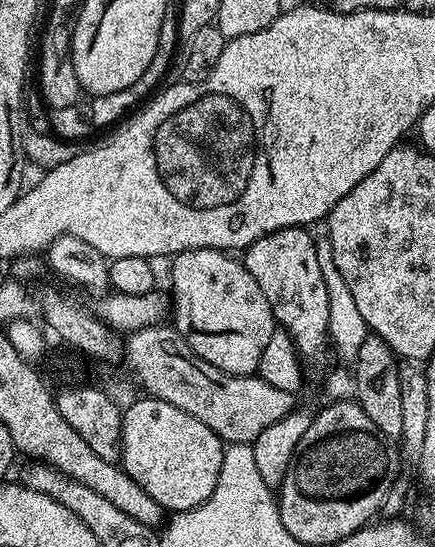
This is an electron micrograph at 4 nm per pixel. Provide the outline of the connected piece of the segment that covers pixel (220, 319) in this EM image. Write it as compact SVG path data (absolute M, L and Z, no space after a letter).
M193 249L192 251L182 251L180 255L174 256L171 263L171 291L169 290L169 299L173 304L173 326L179 332L180 337L201 357L201 361L209 361L217 369L221 369L227 375L255 375L259 370L261 353L265 350L265 344L269 342L269 337L277 330L277 324L273 317L273 309L269 309L269 301L265 301L265 293L261 293L261 285L253 281L253 273L247 271L247 267L234 254L218 251L217 249Z

